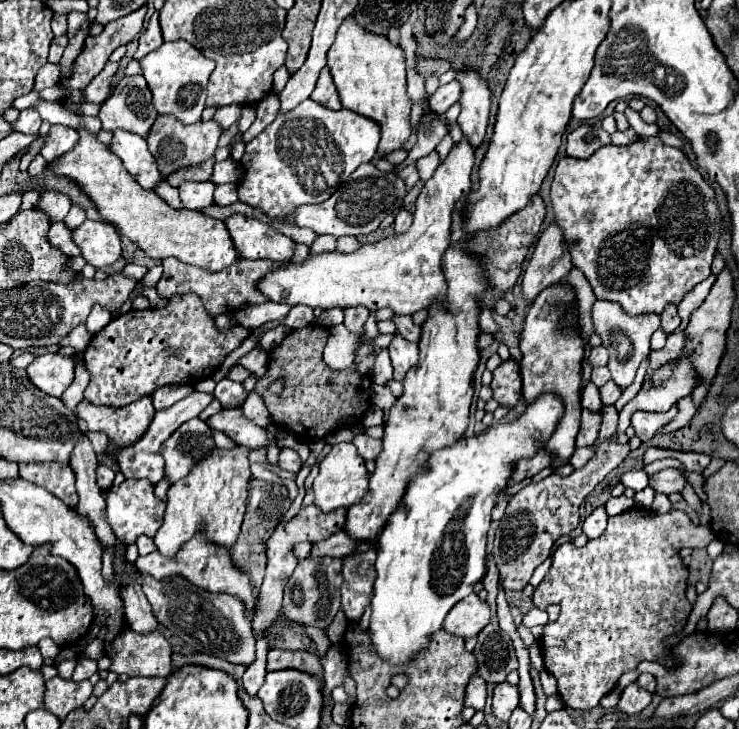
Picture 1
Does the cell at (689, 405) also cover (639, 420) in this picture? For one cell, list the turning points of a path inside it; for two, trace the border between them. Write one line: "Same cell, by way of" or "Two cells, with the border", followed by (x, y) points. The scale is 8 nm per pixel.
Two cells, with the border (656, 435), (659, 429), (662, 429), (676, 416), (676, 406)

